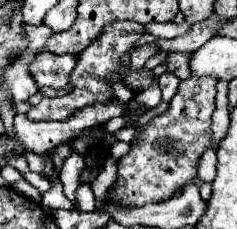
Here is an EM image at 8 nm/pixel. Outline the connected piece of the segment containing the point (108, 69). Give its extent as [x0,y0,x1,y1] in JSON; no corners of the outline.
[27,21,157,121]

